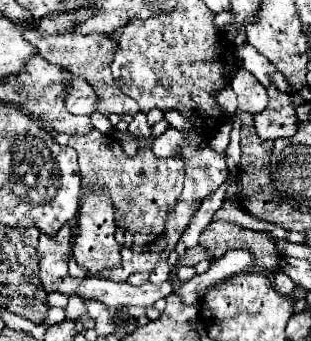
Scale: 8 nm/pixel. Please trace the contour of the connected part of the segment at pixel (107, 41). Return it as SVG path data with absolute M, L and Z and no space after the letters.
M31 32L31 36L27 36L27 40L31 40L37 48L39 48L39 54L51 62L51 64L59 64L63 68L67 68L71 74L77 74L77 76L83 76L91 88L95 90L97 98L99 98L99 104L97 104L97 112L101 114L128 114L134 116L140 109L138 104L128 96L125 96L119 86L115 84L111 68L111 52L115 52L117 48L117 42L113 36L107 36L107 34L89 34L89 36L81 36L81 34L69 34L69 36L35 36Z

